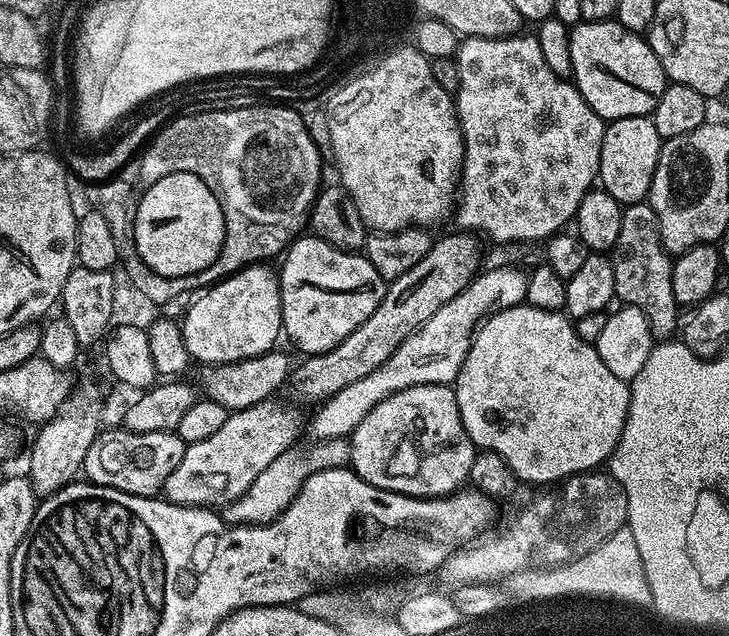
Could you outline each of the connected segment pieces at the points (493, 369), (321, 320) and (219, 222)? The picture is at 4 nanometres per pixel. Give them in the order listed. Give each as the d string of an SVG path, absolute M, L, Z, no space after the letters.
M527 302L495 312L476 329L476 335L473 336L472 345L466 354L466 362L462 362L460 367L454 391L462 426L477 449L496 454L502 462L506 462L506 466L510 466L510 470L514 470L517 481L524 483L525 480L528 484L548 484L544 486L552 486L557 482L567 480L570 476L578 476L607 465L611 461L612 451L618 444L620 432L624 429L626 414L630 406L629 385L616 378L614 374L610 374L600 360L595 344L587 344L585 340L578 338L575 323L563 311L538 310Z
M304 234L292 241L283 253L284 265L278 268L280 278L280 309L282 310L282 332L289 336L304 354L319 354L334 350L343 340L350 338L378 306L384 296L385 280L371 265L365 255L355 251L344 251L328 245L313 234Z
M188 172L166 174L145 187L135 205L133 238L146 266L168 277L196 274L210 266L223 244L224 215L220 202L203 180Z

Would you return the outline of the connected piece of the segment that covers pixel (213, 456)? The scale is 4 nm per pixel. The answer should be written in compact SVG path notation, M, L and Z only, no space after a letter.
M263 400L241 412L228 415L226 422L206 442L187 445L182 462L174 474L164 483L163 499L184 508L223 509L248 493L254 480L274 462L274 458L293 447L300 436L300 424L296 421L297 409Z

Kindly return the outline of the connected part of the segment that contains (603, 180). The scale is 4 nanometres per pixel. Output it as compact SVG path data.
M651 116L618 118L611 121L605 127L600 146L599 187L622 206L645 203L650 182L654 178L654 166L658 164L661 143Z

